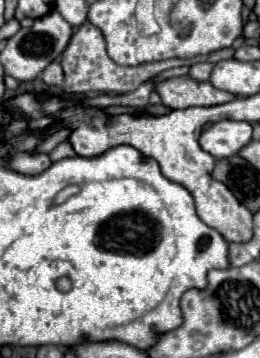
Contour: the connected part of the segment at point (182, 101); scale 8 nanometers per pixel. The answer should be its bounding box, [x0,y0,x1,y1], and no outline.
[155,77,235,109]

